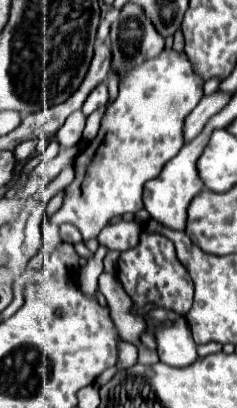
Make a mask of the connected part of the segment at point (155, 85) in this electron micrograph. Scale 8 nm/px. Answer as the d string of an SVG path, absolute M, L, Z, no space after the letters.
M164 48L160 56L130 68L120 80L120 90L116 100L106 106L98 136L90 140L84 146L84 150L78 154L74 162L76 178L62 190L64 202L60 210L56 212L56 216L72 216L68 222L78 226L83 241L87 241L96 238L98 232L104 226L108 226L108 222L114 216L118 214L122 216L126 212L136 214L138 210L142 210L144 182L150 178L156 178L162 172L164 164L180 152L184 144L184 118L202 100L204 96L202 86L204 86L204 80L196 74L186 52L176 52L174 48Z

